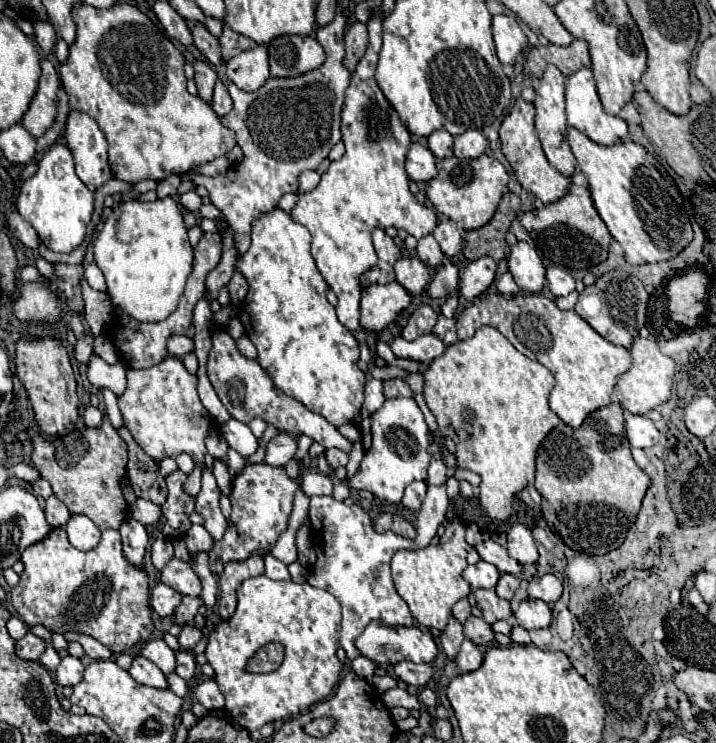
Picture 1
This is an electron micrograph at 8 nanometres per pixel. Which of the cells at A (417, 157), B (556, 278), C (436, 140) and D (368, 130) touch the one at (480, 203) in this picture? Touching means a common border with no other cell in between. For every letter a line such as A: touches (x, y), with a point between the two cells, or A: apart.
A: touches (435, 176)
B: apart
C: touches (445, 158)
D: touches (433, 208)

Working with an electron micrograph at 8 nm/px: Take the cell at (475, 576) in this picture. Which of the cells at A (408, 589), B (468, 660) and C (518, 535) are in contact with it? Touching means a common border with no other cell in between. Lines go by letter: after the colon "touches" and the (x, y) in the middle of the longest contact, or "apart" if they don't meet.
A: touches (464, 578)
B: apart
C: apart

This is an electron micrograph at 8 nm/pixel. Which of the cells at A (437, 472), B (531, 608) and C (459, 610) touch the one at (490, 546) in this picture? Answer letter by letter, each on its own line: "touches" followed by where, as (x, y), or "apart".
A: apart
B: apart
C: apart

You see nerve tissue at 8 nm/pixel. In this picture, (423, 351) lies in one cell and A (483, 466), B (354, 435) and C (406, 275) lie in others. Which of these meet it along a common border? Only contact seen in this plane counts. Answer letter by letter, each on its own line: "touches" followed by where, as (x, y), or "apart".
A: touches (438, 357)
B: apart
C: apart

